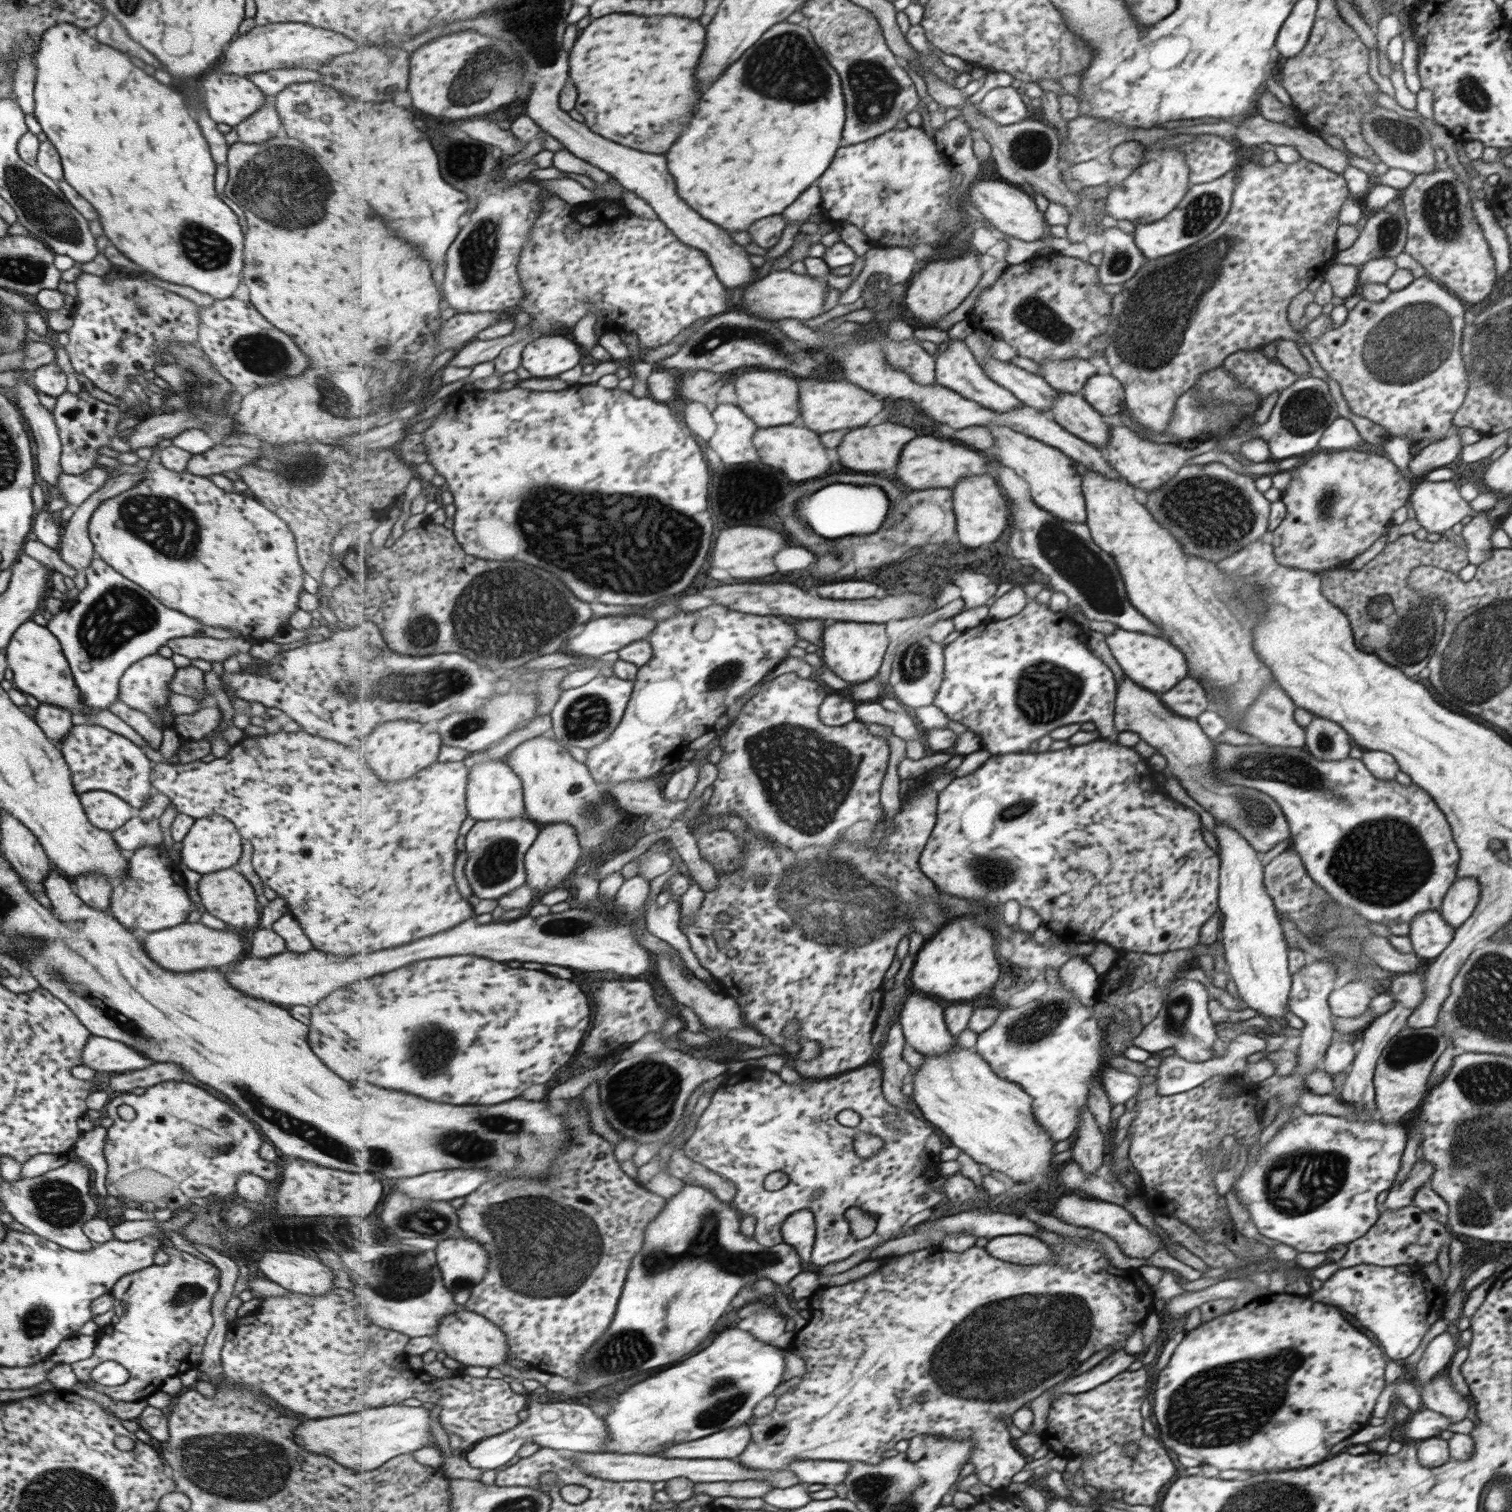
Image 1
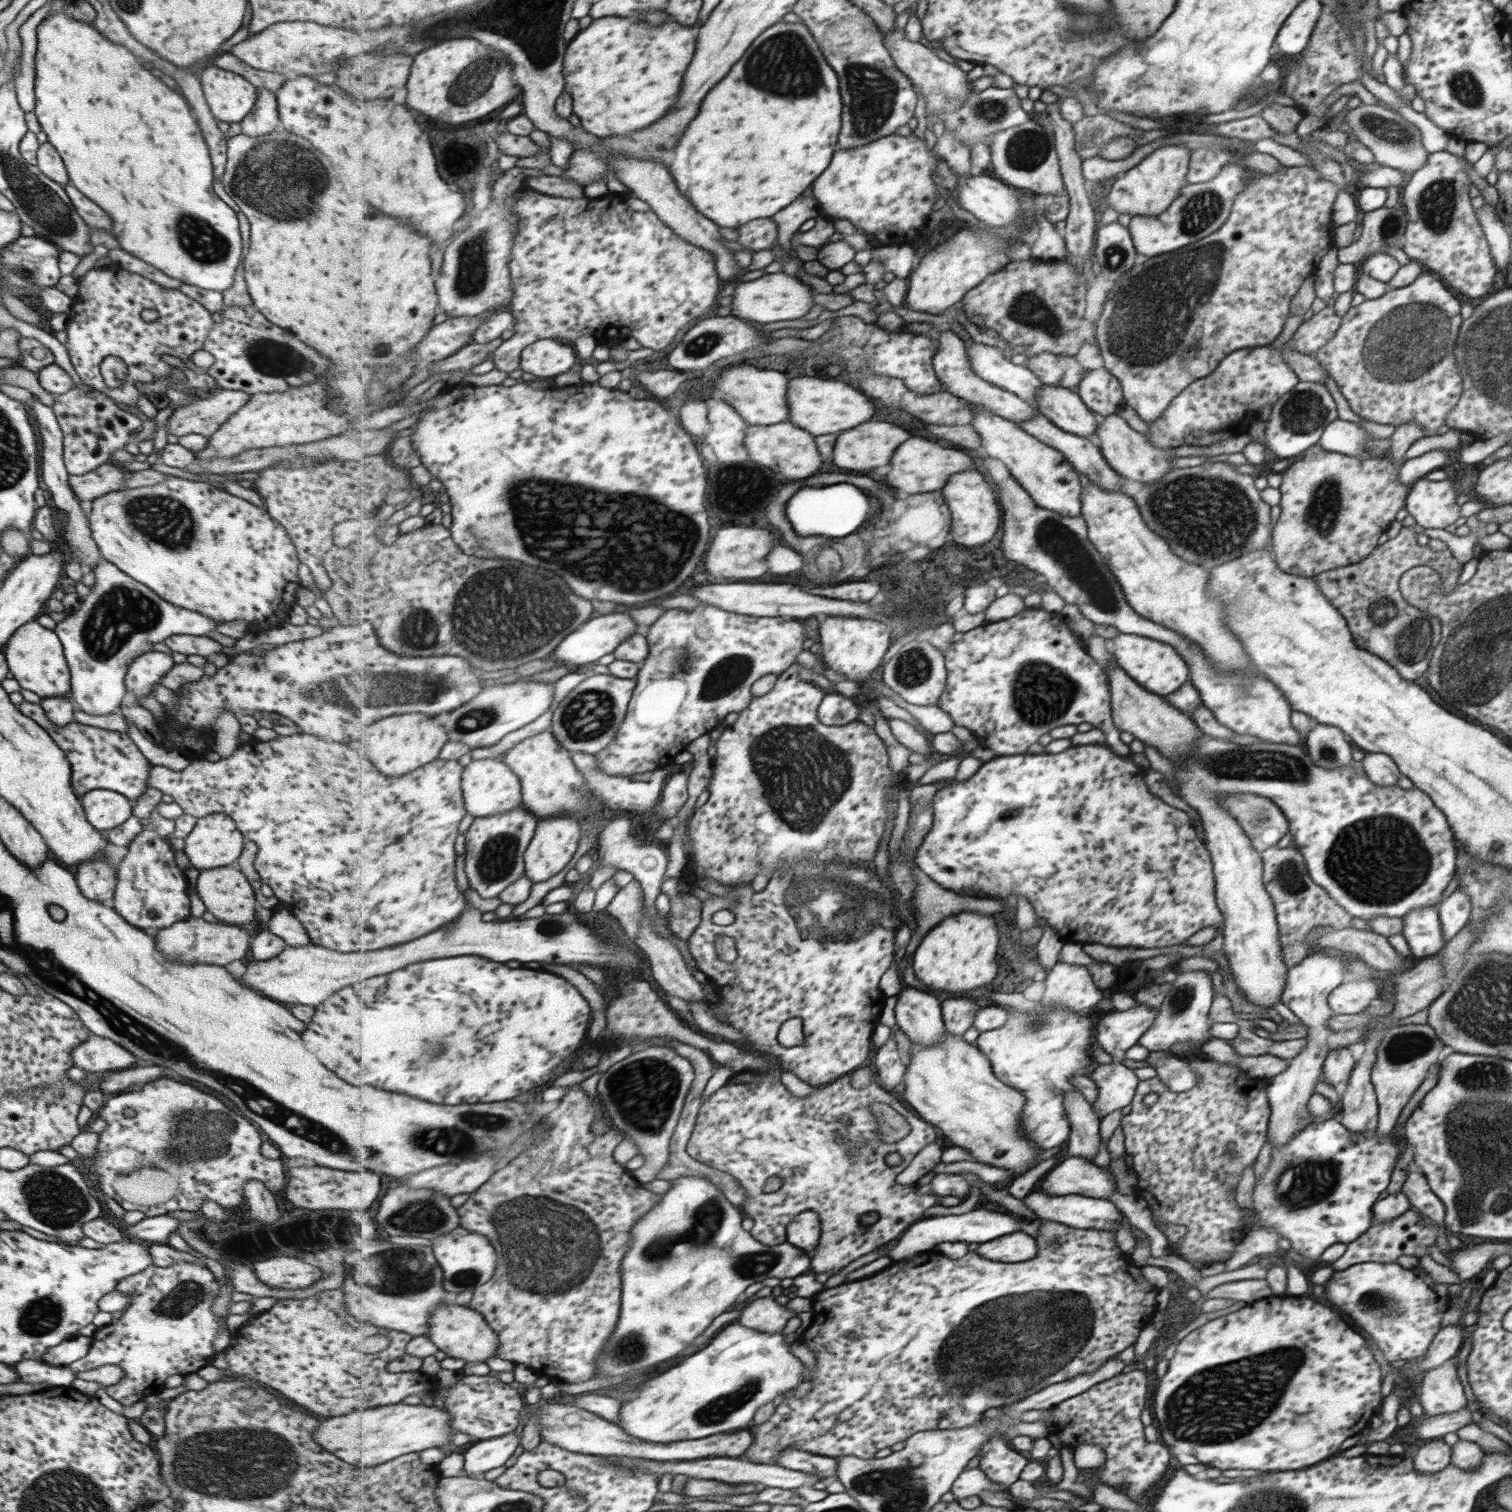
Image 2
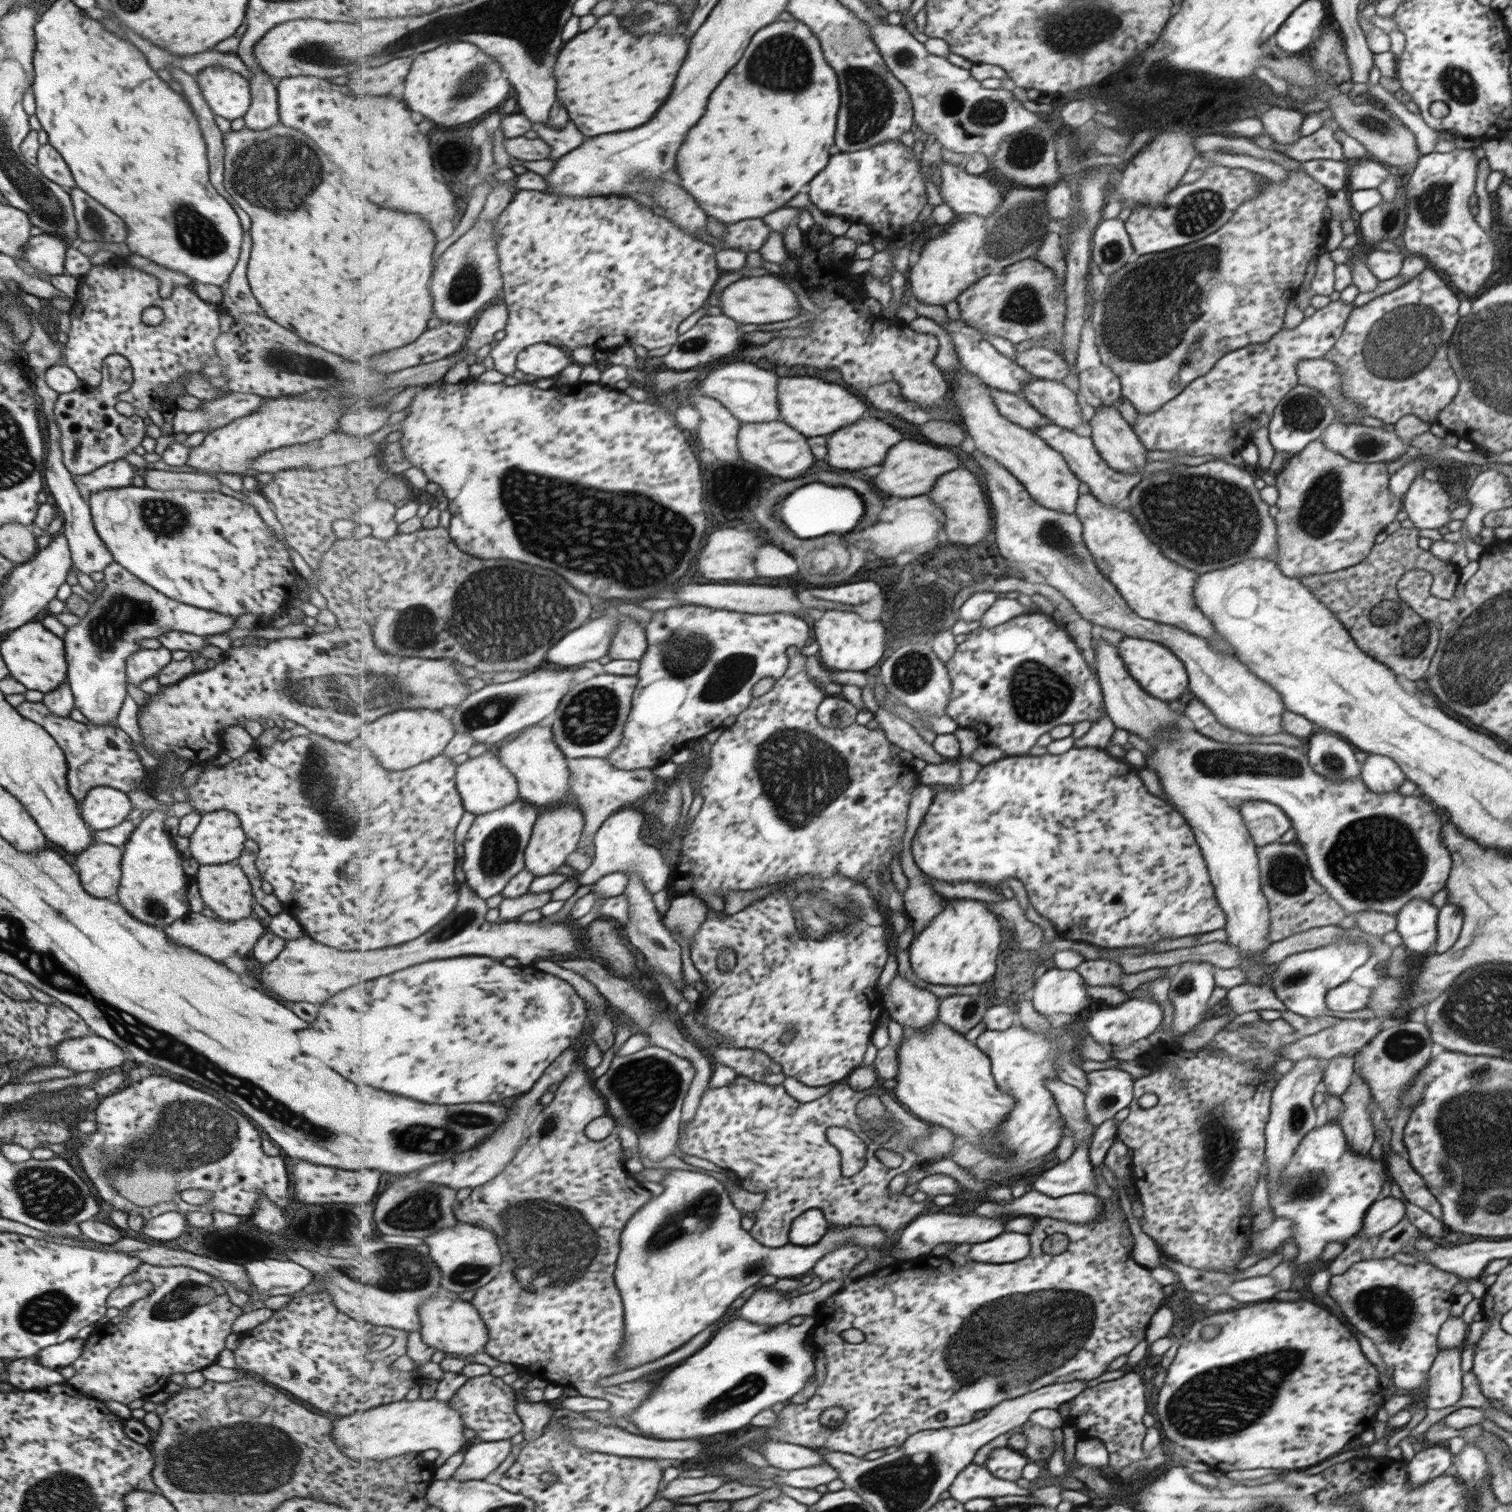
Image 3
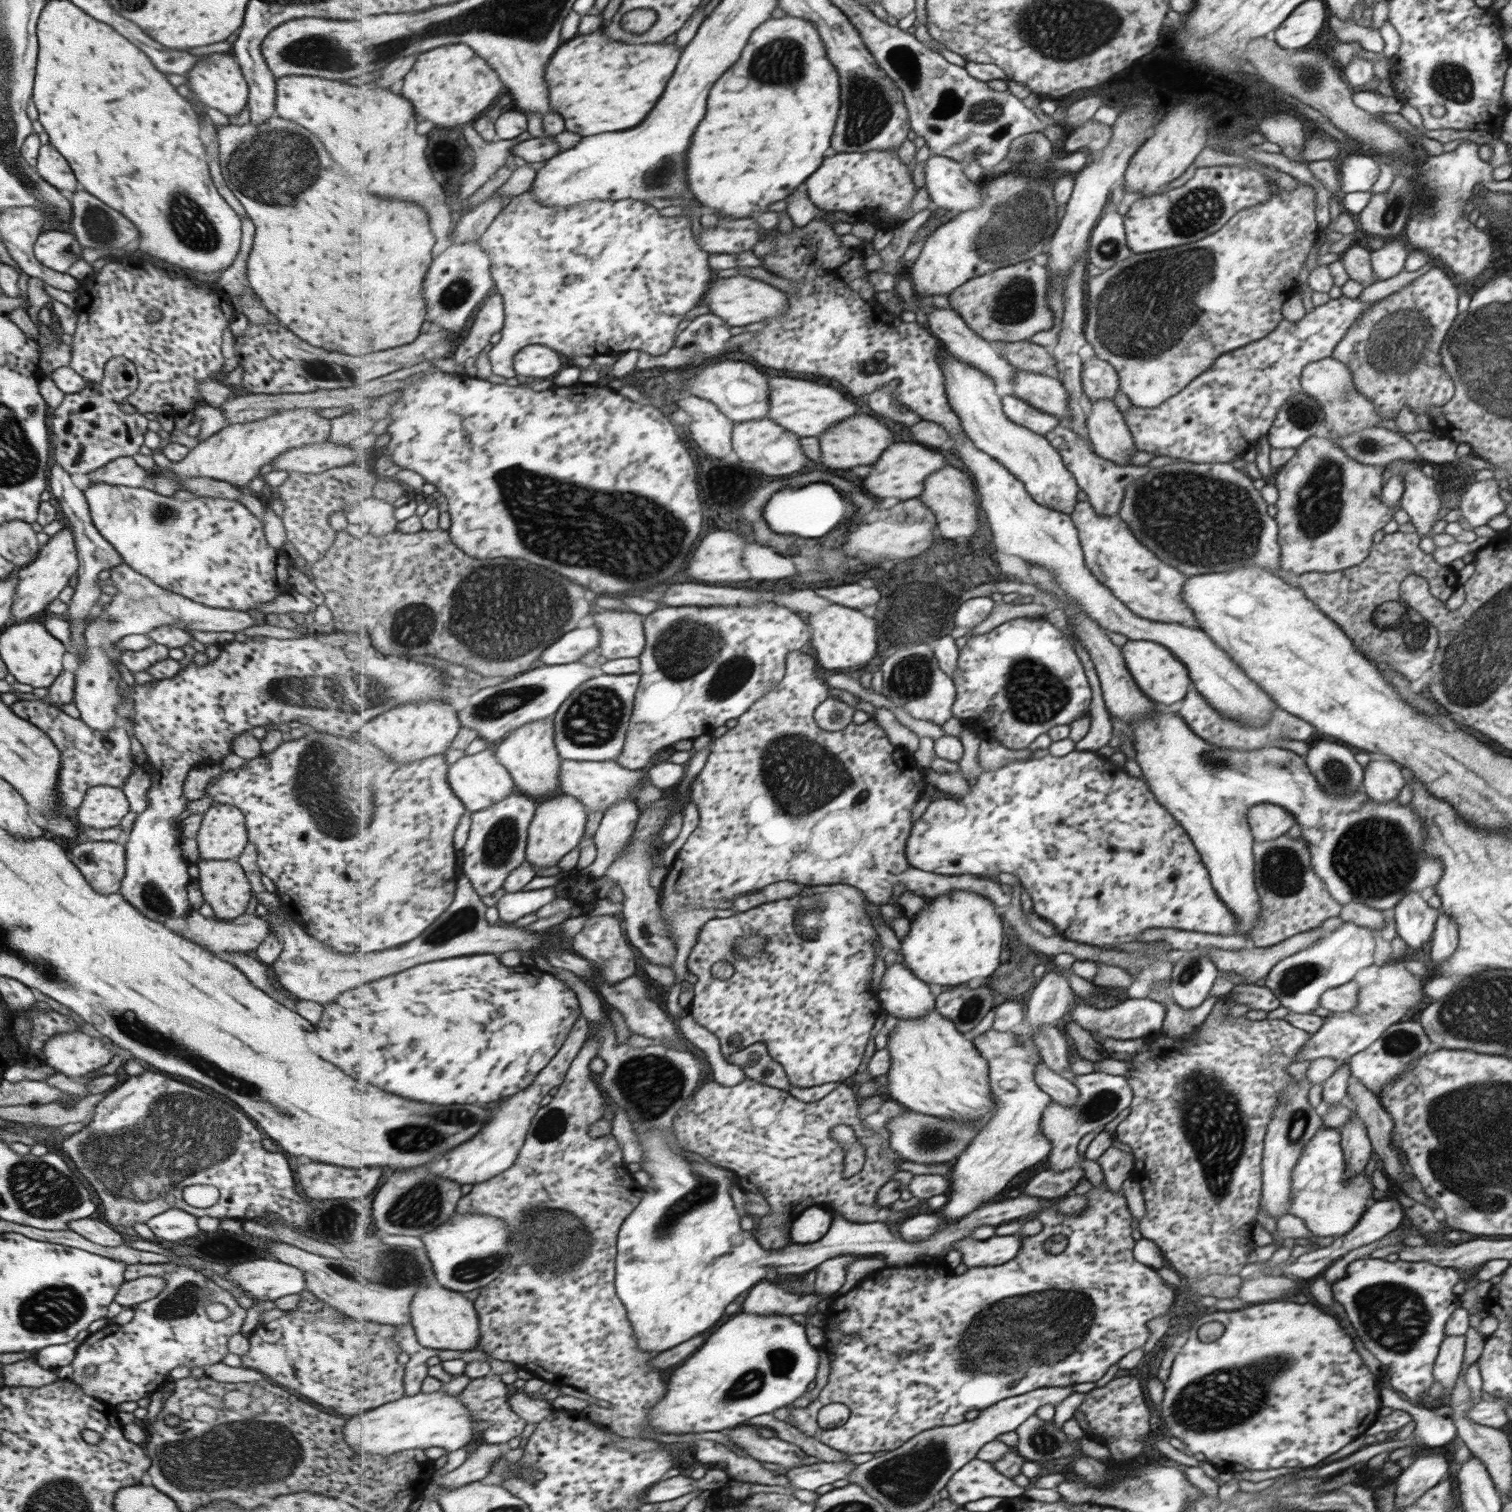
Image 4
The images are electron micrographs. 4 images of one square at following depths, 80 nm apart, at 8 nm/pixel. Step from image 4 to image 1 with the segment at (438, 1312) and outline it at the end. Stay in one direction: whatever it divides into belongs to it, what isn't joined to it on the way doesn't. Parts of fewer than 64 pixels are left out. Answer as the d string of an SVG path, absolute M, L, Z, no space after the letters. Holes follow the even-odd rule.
M465 1309L443 1317L436 1337L447 1356L462 1362L465 1367L493 1368L497 1364L503 1364L509 1360L510 1348L505 1331L477 1311Z

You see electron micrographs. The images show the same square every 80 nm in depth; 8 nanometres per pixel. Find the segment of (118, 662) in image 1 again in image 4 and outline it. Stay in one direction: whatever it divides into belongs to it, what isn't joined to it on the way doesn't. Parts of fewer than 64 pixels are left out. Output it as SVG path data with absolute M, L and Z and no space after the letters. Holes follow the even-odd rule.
M125 563L117 564L109 569L109 578L112 581L113 586L117 589L117 593L112 596L111 601L108 604L101 606L101 611L87 622L87 627L83 631L83 636L86 642L86 652L77 656L78 665L74 670L74 691L72 703L79 711L79 719L84 722L89 728L92 728L97 733L104 733L107 730L111 730L118 725L114 708L119 702L119 699L123 697L123 685L119 684L120 677L118 676L117 669L115 669L111 662L117 660L119 650L113 649L113 642L127 636L127 634L147 634L153 628L159 628L159 626L175 626L181 630L193 630L203 632L237 632L243 631L246 628L256 626L255 621L257 618L251 618L247 612L237 612L233 610L223 610L220 608L211 608L199 604L198 602L190 601L188 598L181 595L169 592L160 586L157 586L149 578L139 574L130 568Z

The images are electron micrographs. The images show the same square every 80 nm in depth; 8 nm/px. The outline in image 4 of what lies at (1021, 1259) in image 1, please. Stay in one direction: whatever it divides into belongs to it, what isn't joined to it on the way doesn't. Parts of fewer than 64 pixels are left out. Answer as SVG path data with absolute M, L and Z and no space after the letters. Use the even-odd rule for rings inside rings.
M995 1236L990 1240L975 1240L966 1238L956 1242L951 1249L962 1253L961 1262L967 1267L979 1268L979 1266L999 1266L1009 1260L1013 1260L1022 1249L1023 1237L1019 1236Z

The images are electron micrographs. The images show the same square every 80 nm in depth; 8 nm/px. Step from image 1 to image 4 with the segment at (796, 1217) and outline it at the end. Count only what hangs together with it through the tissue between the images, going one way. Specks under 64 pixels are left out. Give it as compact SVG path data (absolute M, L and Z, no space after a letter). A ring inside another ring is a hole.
M825 1207L808 1208L793 1220L791 1240L799 1244L821 1241L829 1233L834 1219L833 1212Z

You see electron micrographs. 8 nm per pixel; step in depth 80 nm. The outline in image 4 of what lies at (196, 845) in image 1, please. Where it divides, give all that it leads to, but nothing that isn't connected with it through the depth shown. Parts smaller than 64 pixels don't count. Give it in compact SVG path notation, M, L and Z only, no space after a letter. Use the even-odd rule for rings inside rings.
M233 805L211 806L202 813L196 834L199 860L235 860L248 843L243 813Z

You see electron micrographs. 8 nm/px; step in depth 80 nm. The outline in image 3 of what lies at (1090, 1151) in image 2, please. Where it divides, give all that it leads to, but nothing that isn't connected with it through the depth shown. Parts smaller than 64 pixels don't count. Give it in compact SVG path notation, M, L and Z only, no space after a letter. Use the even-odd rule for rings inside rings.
M1047 1079L1044 1082L1044 1087L1053 1095L1053 1101L1055 1101L1059 1114L1065 1118L1065 1124L1074 1132L1073 1151L1081 1143L1085 1143L1088 1147L1095 1126L1085 1120L1084 1094L1081 1093L1081 1090L1063 1083L1059 1079Z

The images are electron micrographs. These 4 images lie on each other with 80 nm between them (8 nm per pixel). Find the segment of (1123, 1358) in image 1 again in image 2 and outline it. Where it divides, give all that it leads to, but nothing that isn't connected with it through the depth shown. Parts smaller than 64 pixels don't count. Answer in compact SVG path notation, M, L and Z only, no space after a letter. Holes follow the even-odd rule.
M1111 1358L1093 1372L1079 1374L1068 1380L1047 1385L1044 1389L1030 1394L1019 1402L1004 1406L1002 1410L1005 1416L1009 1416L1013 1419L1013 1422L1018 1422L1023 1412L1027 1412L1027 1410L1051 1409L1053 1406L1059 1405L1060 1402L1076 1394L1081 1394L1087 1389L1091 1389L1093 1385L1114 1377L1124 1366L1126 1366L1126 1364L1123 1363L1123 1361Z

